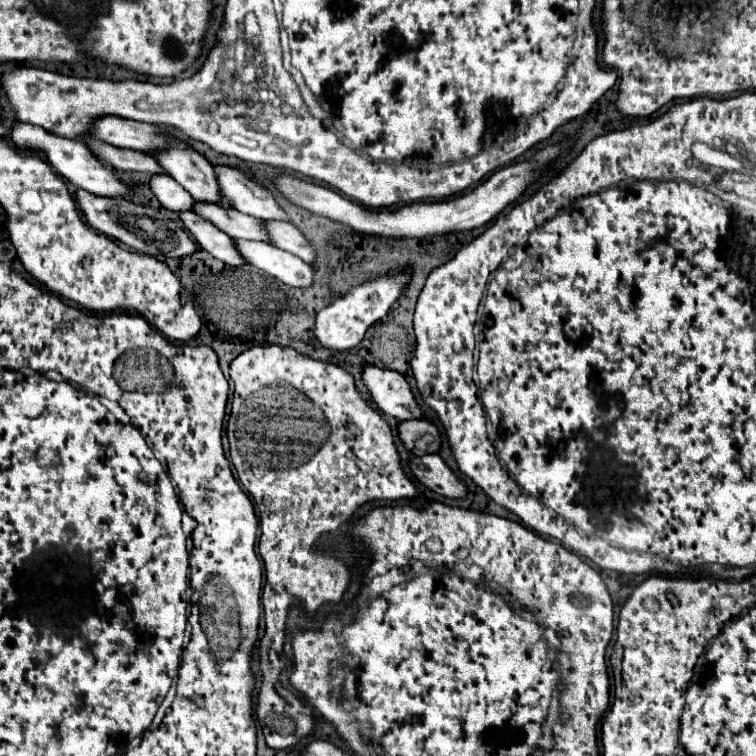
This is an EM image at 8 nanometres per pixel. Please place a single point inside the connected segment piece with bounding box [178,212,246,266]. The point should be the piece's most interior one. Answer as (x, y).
(209, 238)

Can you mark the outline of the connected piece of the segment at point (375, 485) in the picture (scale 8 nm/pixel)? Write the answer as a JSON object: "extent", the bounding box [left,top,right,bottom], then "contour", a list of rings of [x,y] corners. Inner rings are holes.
{"extent":[226,344,418,750],"contour":[[[276,344],[252,346],[230,362],[230,380],[234,382],[232,410],[226,426],[230,460],[238,472],[242,486],[254,498],[254,504],[258,508],[258,552],[266,568],[266,584],[262,588],[266,634],[260,640],[260,668],[264,674],[264,684],[258,694],[256,718],[262,726],[266,744],[274,750],[284,750],[310,736],[318,720],[318,714],[292,690],[284,688],[282,692],[278,688],[280,672],[292,664],[284,656],[288,608],[300,600],[300,608],[308,616],[314,616],[322,604],[342,602],[342,596],[350,584],[350,566],[338,560],[334,554],[314,550],[314,544],[324,534],[340,532],[340,524],[346,524],[366,502],[418,498],[418,490],[400,464],[400,454],[390,424],[382,418],[380,410],[360,394],[352,374],[342,366],[320,362],[296,352],[294,348],[282,348]]]}

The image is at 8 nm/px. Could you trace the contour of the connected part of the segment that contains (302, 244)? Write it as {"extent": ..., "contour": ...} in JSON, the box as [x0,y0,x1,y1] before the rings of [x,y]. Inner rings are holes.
{"extent":[266,222,316,264],"contour":[[[266,222],[266,228],[268,228],[268,234],[270,234],[274,246],[300,256],[308,264],[316,264],[316,248],[294,224],[290,224],[290,222]]]}

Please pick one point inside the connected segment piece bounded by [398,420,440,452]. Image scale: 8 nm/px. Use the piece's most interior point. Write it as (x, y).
(411, 430)

